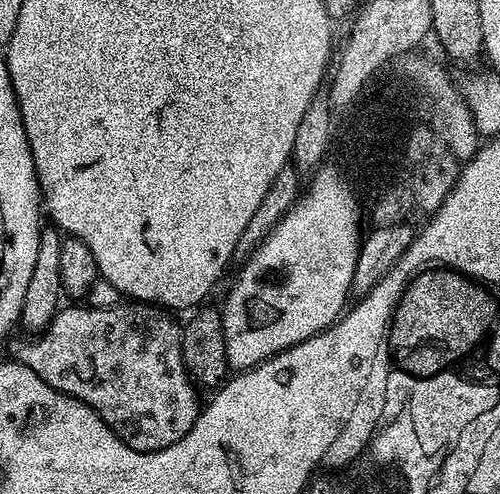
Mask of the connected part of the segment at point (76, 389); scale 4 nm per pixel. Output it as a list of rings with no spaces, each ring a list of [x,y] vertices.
[[[118,302],[109,308],[62,307],[44,332],[30,335],[17,344],[16,363],[31,366],[47,386],[81,400],[98,412],[107,426],[126,444],[140,452],[163,450],[179,442],[195,426],[203,407],[197,401],[198,385],[181,357],[182,325],[172,320],[166,309],[155,304]]]

